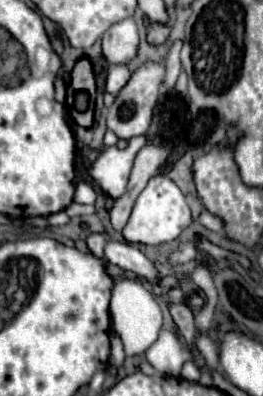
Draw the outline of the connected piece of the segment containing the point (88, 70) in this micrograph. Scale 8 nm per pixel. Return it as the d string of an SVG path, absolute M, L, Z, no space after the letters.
M86 58L78 60L74 70L71 71L71 79L68 90L72 92L86 92L90 96L90 102L96 96L96 84L94 84L94 74L92 74L92 66Z

